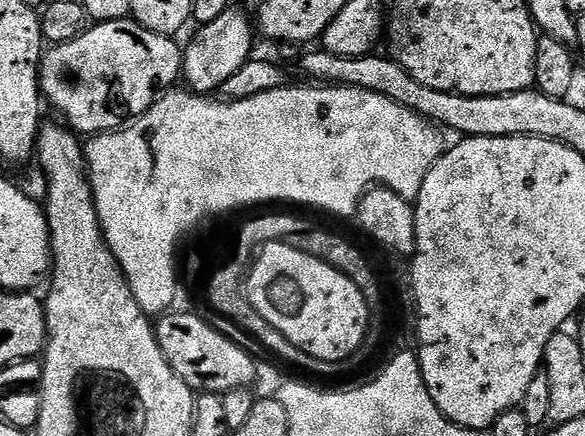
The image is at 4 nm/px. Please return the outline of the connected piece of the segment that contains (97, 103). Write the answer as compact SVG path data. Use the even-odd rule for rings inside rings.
M126 19L124 21L102 21L94 24L86 33L79 35L79 39L71 39L71 43L52 46L52 48L42 56L40 75L41 96L48 104L50 101L50 103L61 112L60 120L78 135L96 135L98 133L107 133L122 128L130 119L136 119L140 117L142 113L146 113L162 91L168 90L170 87L178 84L179 78L182 76L183 49L181 45L177 46L173 41L176 40L174 40L172 36L151 31L132 19Z

